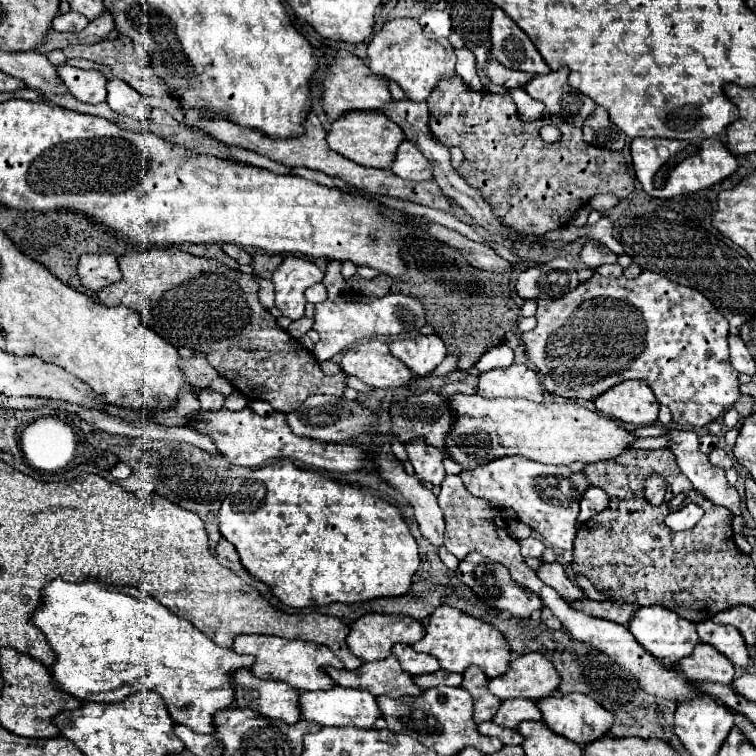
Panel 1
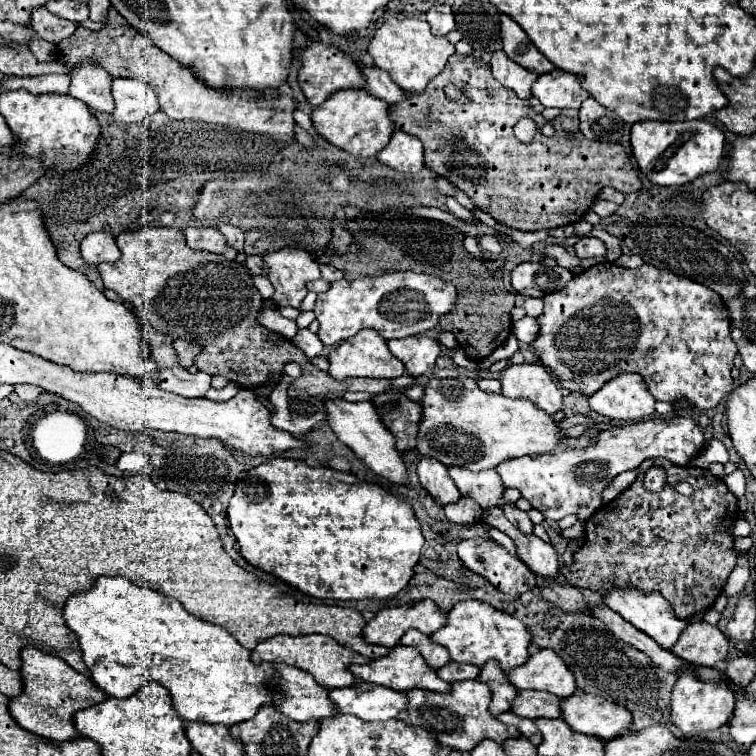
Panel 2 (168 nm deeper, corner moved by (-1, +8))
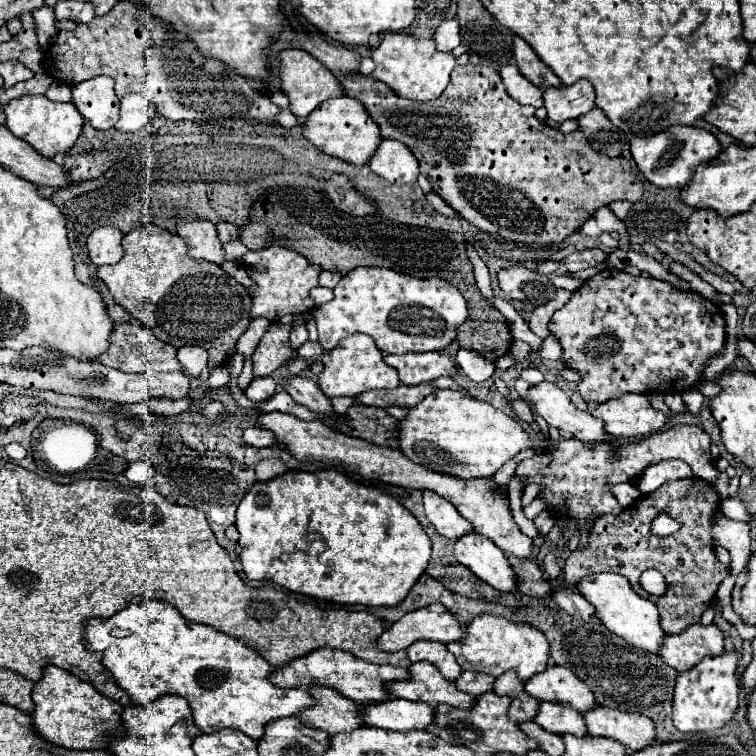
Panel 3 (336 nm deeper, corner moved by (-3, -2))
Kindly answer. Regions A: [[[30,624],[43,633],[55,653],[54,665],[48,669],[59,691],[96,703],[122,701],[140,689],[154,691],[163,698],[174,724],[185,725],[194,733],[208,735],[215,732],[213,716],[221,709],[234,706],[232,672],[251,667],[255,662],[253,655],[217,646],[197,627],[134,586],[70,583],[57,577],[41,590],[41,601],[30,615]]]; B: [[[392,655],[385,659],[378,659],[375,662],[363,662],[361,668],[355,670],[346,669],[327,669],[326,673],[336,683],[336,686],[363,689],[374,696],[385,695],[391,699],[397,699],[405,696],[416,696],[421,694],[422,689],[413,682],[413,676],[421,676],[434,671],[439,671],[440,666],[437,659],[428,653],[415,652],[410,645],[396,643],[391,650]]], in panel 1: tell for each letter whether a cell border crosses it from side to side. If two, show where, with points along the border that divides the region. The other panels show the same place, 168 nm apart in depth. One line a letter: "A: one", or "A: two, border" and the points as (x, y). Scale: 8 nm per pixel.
A: one
B: two, border (392, 653), (400, 666), (412, 676)

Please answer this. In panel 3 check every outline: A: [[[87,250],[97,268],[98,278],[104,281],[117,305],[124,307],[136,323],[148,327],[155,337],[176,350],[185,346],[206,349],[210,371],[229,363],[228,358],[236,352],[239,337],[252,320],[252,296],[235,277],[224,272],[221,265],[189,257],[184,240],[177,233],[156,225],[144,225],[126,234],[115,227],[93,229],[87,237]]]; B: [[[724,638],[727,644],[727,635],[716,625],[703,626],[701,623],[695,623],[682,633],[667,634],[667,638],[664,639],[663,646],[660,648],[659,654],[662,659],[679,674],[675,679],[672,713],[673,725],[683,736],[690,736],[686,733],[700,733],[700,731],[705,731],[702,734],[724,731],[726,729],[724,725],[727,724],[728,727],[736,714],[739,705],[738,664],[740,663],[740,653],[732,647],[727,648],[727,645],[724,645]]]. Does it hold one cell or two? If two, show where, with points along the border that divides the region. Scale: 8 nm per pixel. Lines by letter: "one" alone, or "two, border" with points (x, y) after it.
A: two, border (123, 234), (120, 241), (122, 247), (121, 257), (113, 264), (101, 264), (97, 268)
B: two, border (726, 647), (719, 655), (706, 655), (696, 664), (679, 674)

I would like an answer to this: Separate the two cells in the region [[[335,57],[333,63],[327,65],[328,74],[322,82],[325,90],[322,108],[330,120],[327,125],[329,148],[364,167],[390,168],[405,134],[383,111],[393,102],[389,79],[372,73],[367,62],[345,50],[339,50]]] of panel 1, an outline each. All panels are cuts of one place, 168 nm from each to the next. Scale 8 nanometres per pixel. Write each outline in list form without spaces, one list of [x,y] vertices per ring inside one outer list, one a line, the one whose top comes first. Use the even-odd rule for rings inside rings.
[[[339,50],[333,63],[329,63],[328,74],[323,80],[322,108],[330,122],[337,121],[351,111],[379,111],[393,102],[389,79],[372,73],[367,62],[345,50]]]
[[[383,110],[351,111],[337,121],[330,122],[327,130],[329,148],[364,167],[390,168],[396,158],[398,146],[405,140],[401,127],[388,118]]]

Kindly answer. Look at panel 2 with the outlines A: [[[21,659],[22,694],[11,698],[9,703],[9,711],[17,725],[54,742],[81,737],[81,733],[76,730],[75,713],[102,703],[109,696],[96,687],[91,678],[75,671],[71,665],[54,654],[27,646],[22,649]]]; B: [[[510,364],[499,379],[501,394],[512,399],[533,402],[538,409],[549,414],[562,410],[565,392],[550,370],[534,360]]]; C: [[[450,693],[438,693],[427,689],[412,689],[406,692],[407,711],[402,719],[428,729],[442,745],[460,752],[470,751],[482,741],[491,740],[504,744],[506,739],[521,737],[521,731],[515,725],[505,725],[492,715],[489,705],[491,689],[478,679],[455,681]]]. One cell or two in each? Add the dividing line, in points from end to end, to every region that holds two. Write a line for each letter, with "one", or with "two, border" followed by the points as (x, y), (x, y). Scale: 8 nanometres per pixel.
A: one
B: one
C: one

